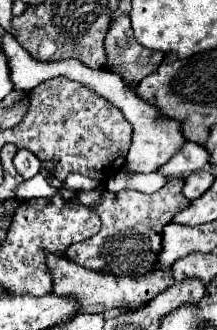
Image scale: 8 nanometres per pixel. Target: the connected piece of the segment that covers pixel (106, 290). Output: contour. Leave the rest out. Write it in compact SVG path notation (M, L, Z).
M46 254L46 268L54 282L54 294L56 296L74 296L74 300L80 302L78 312L104 312L110 308L138 308L146 302L150 302L154 296L158 296L162 290L174 284L174 278L170 270L156 270L146 276L112 276L112 274L100 274L94 270L86 270L82 266L72 264L66 258Z

